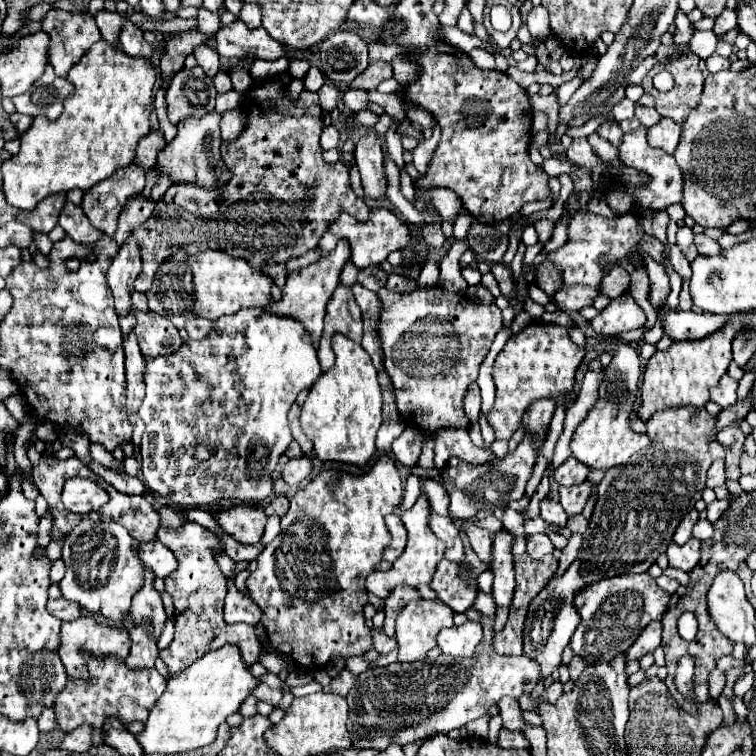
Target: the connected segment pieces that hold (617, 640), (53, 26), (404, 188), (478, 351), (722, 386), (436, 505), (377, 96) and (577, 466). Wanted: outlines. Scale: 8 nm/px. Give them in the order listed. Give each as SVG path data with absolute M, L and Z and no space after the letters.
M649 573L617 575L613 579L601 579L579 591L573 599L573 607L581 615L581 623L571 637L573 655L581 657L587 665L595 661L613 661L617 653L627 653L637 635L651 623L663 617L671 601L671 595L663 591Z
M51 9L43 19L43 31L51 35L49 63L59 77L67 77L69 67L101 39L99 27L89 13L71 13L65 9Z
M405 167L401 169L401 193L403 193L403 197L405 197L407 201L413 201L413 203L415 203L415 195L413 195L413 181L411 181L411 177L407 175Z
M387 287L377 291L381 295L383 311L379 319L379 337L383 349L385 371L391 377L395 403L405 421L435 433L439 429L469 429L469 419L463 411L463 397L467 387L477 379L479 367L489 353L495 335L503 329L501 309L497 305L475 303L469 297L449 293L441 287L417 287L411 293L395 293Z
M723 375L719 385L711 389L711 401L721 405L723 409L735 405L737 403L737 381L733 381L729 375Z
M423 479L421 481L421 493L429 499L429 503L431 503L431 507L433 507L435 513L449 515L449 509L447 509L449 507L449 495L443 489L441 483L437 483L433 479Z
M377 90L367 91L367 93L369 95L369 99L371 99L372 102L382 106L385 112L393 119L410 121L402 107L401 99L399 99L395 93L383 94Z
M569 457L565 463L561 463L559 467L553 469L553 479L559 485L571 487L571 485L577 485L577 483L583 483L587 479L587 473L589 473L589 467L581 465L577 459Z

